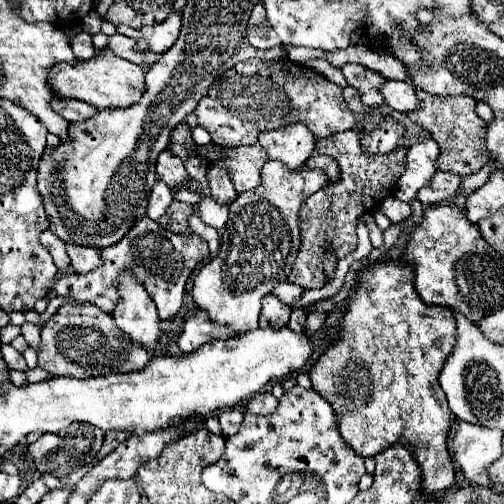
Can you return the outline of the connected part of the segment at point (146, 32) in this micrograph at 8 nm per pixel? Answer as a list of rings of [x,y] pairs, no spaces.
[[[173,11],[161,25],[143,27],[143,29],[131,29],[131,27],[121,25],[121,27],[117,27],[117,33],[125,35],[125,37],[131,37],[135,41],[147,39],[149,51],[153,55],[161,55],[161,53],[165,53],[167,49],[173,47],[173,43],[179,37],[179,29],[181,29],[181,15]]]

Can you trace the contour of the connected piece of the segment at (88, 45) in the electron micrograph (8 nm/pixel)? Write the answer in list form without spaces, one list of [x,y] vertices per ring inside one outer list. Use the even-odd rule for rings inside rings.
[[[77,33],[71,39],[71,47],[73,47],[73,53],[75,53],[77,59],[91,59],[93,53],[95,53],[93,35],[89,35],[89,33]]]

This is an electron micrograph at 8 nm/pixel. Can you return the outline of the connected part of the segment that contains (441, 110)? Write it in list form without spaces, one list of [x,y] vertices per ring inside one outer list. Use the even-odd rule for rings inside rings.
[[[417,91],[417,97],[421,101],[421,109],[409,113],[411,121],[429,129],[433,133],[433,139],[439,145],[439,161],[437,169],[451,171],[459,175],[471,175],[479,171],[489,161],[489,151],[485,147],[485,133],[487,123],[477,117],[475,113],[475,99],[467,95],[451,95],[451,97],[437,97],[425,91]]]

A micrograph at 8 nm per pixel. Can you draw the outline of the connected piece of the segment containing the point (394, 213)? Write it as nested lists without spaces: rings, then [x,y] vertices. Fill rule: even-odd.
[[[389,197],[381,203],[381,211],[391,219],[391,223],[401,223],[411,215],[411,205],[399,201],[397,197]]]

